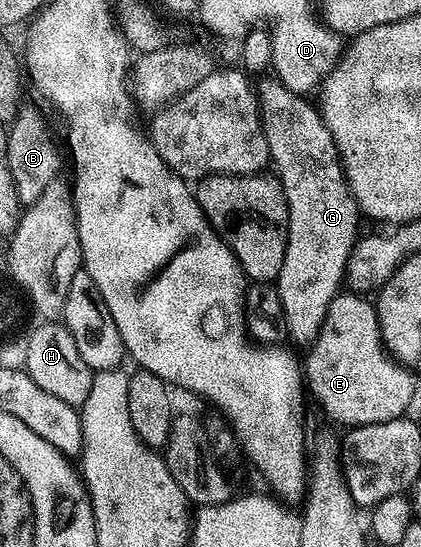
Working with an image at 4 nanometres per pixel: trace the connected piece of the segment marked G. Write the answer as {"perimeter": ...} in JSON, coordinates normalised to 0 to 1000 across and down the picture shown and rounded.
{"perimeter":[[[641,141],[608,152],[608,179],[615,185],[615,214],[629,241],[632,267],[639,271],[646,302],[658,307],[653,318],[670,336],[689,391],[689,402],[682,404],[677,475],[653,521],[667,541],[689,620],[736,629],[758,611],[779,559],[808,532],[822,506],[827,470],[853,437],[857,386],[827,344],[805,274],[762,207],[741,188],[736,192],[729,186],[734,183],[722,174],[696,170],[660,141]]]}

